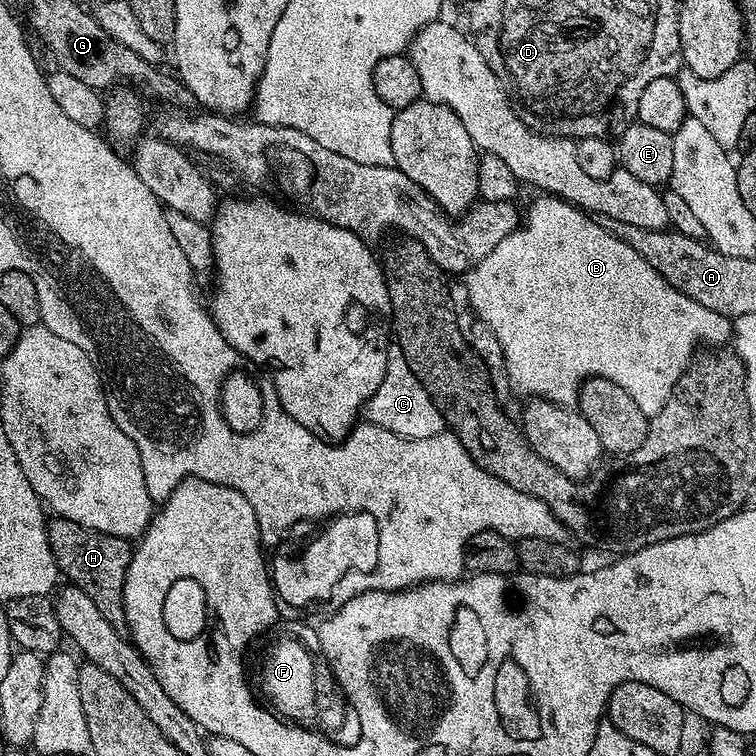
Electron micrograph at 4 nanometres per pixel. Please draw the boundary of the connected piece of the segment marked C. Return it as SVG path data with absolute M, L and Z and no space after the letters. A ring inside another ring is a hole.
M398 344L388 347L386 372L378 390L366 405L366 416L369 423L382 426L391 433L412 440L433 437L434 434L442 432L446 426L429 392L418 382L418 378L415 378L410 366L407 365L406 358L402 357L402 350Z

